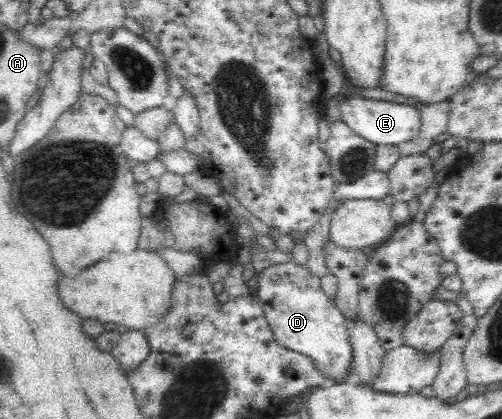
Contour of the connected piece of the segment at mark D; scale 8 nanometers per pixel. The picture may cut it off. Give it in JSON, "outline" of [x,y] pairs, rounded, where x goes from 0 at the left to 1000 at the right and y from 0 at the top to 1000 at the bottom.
{"outline":[[[586,621],[552,628],[510,656],[512,709],[556,821],[624,857],[624,869],[659,912],[687,912],[703,893],[693,764],[639,687],[639,666]]]}

